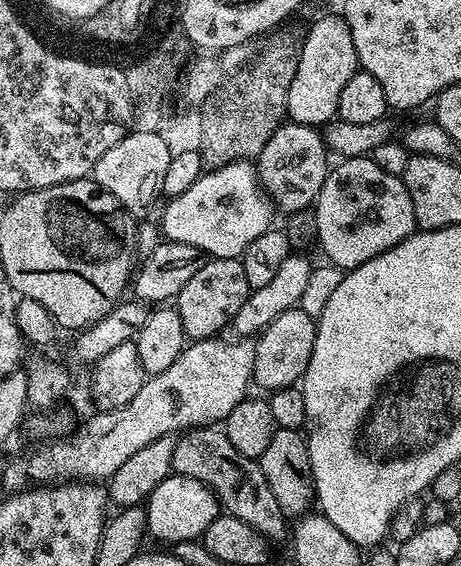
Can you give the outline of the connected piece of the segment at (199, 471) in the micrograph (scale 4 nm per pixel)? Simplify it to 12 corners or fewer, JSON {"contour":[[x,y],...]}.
{"contour":[[221,426],[175,442],[173,474],[209,487],[225,514],[269,542],[287,518],[258,460]]}

